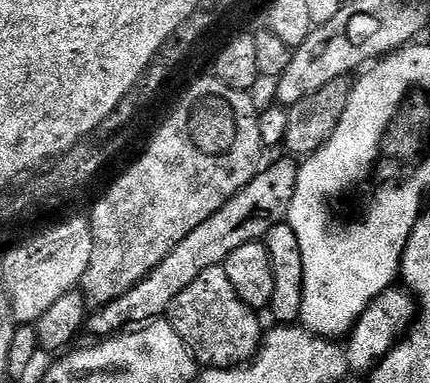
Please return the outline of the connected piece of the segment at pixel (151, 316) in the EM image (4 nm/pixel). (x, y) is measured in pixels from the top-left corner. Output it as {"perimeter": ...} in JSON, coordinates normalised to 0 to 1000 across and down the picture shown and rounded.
{"perimeter":[[[667,418],[642,420],[635,431],[616,428],[595,449],[591,467],[581,467],[581,478],[553,499],[553,509],[537,514],[512,548],[488,561],[479,582],[451,593],[451,603],[442,603],[442,614],[433,614],[433,624],[423,624],[423,634],[414,634],[414,645],[405,645],[405,655],[395,655],[395,666],[386,666],[386,676],[377,676],[377,687],[367,687],[367,697],[358,697],[340,728],[302,749],[293,770],[226,804],[200,841],[202,867],[214,867],[223,885],[265,880],[309,854],[333,854],[379,830],[405,781],[414,781],[414,770],[423,770],[423,760],[433,760],[433,749],[442,749],[442,739],[451,739],[470,708],[519,692],[535,663],[553,655],[553,645],[572,645],[572,634],[612,632],[628,593],[653,585],[667,569],[674,520],[684,520],[693,431],[686,418]]]}

